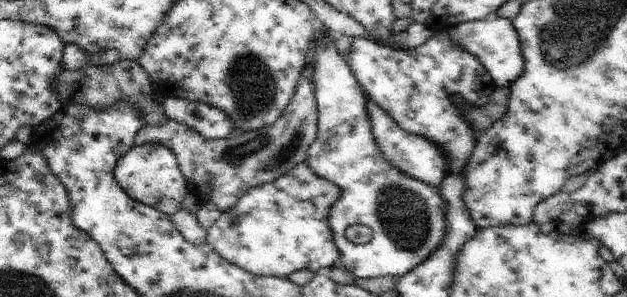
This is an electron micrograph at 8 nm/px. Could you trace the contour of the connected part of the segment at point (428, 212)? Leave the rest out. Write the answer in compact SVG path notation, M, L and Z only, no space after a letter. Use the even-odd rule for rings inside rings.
M319 35L314 40L312 57L312 86L315 90L318 109L318 138L309 148L308 166L319 176L333 182L341 190L337 203L330 211L329 227L333 232L335 246L340 251L339 264L356 278L377 278L380 276L403 277L425 261L441 245L446 235L444 210L446 202L441 199L438 189L431 188L419 180L410 178L392 166L377 149L373 137L368 110L367 96L353 77L347 58L338 51L337 40L331 35ZM352 225L366 225L373 232L373 240L356 246L347 240L345 232Z

